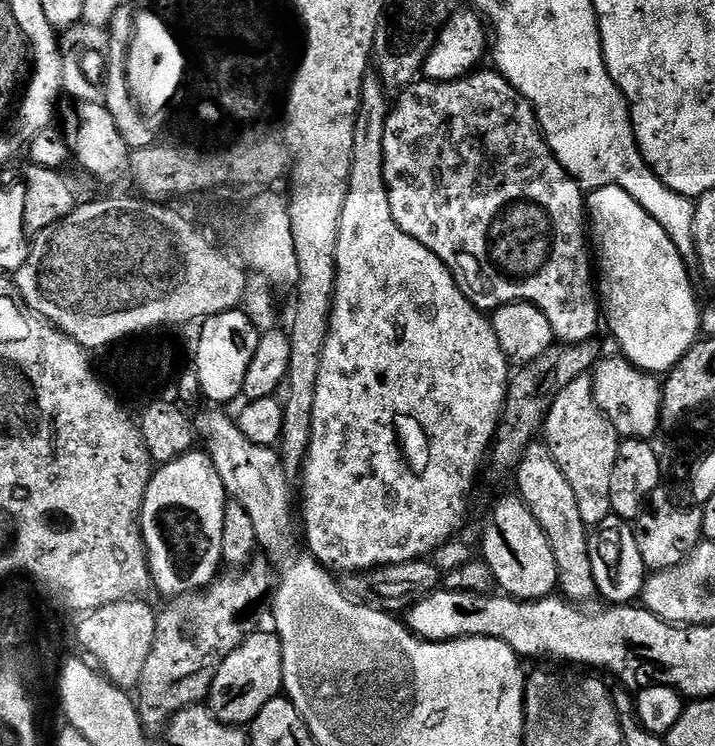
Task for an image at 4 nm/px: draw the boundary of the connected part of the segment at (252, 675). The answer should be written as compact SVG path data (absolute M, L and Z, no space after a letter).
M253 631L226 659L220 661L218 672L221 672L221 676L216 676L212 680L210 707L225 724L251 725L262 706L281 695L286 650L283 639L277 633L274 634Z

